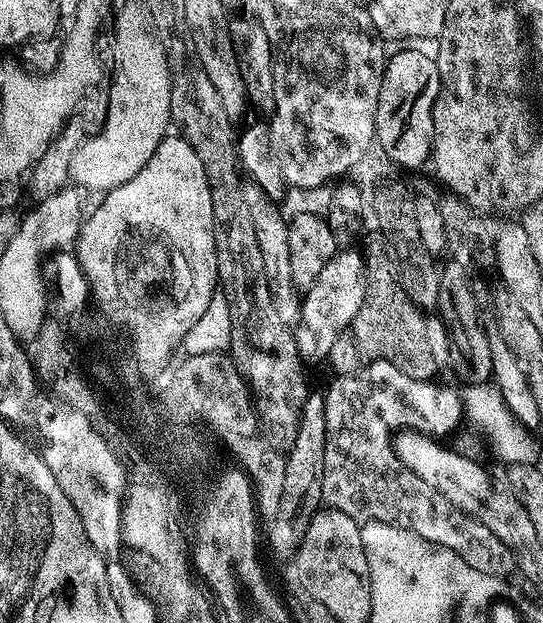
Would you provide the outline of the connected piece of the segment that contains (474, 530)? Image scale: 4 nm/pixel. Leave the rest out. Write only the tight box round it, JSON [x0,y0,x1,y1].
[322,360,516,580]

